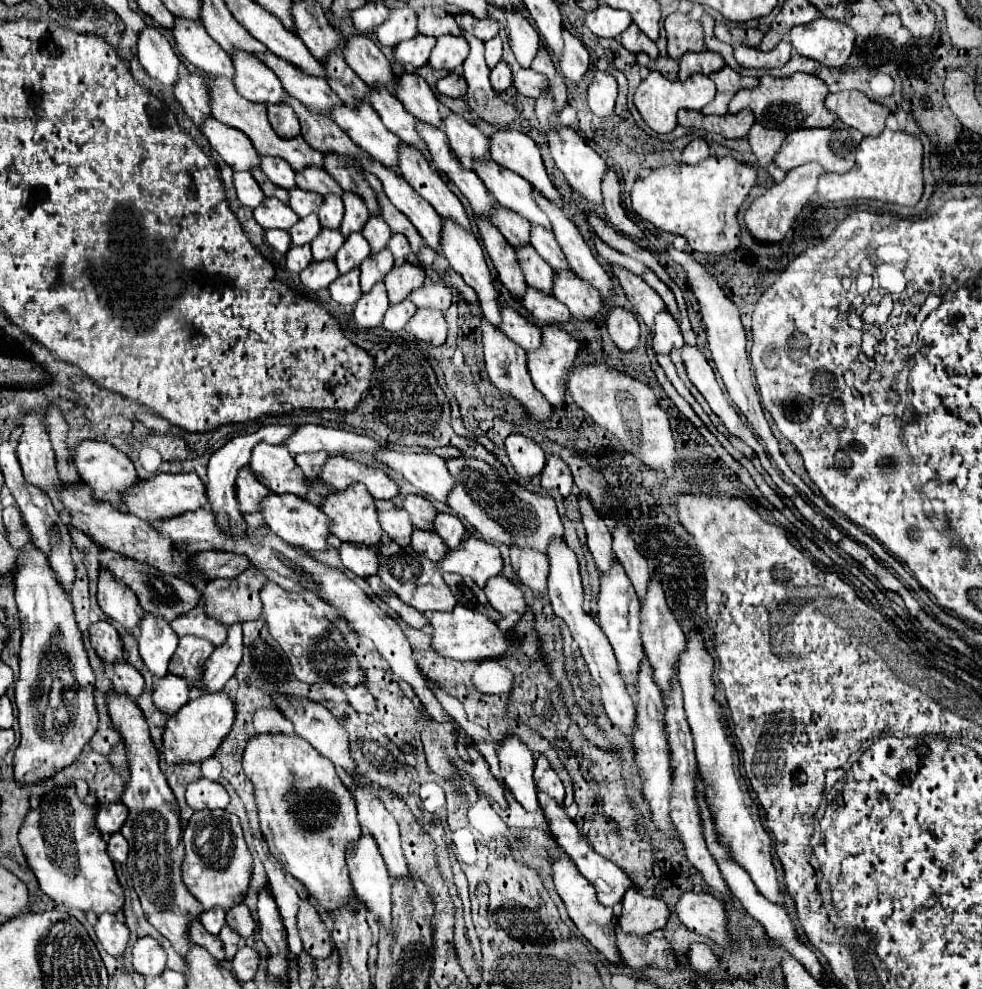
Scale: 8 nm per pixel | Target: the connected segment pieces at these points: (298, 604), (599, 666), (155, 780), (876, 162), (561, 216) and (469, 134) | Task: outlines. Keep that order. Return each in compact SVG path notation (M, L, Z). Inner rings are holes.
M267 581L265 587L261 589L261 601L263 601L263 617L269 625L269 631L273 639L281 645L281 649L287 653L293 673L299 681L309 685L319 685L319 683L331 683L335 687L349 685L343 689L349 697L349 703L355 707L355 711L371 715L377 709L375 697L367 691L365 685L361 685L365 671L357 663L355 653L345 645L345 637L335 627L335 623L331 623L327 617L317 617L315 609L307 605L307 601L299 593L285 591L273 581Z
M563 537L551 539L551 543L547 547L547 557L549 557L547 589L549 589L549 599L551 599L551 605L553 605L553 611L555 611L557 617L561 617L567 623L567 627L569 627L573 639L575 639L575 645L581 649L581 655L589 665L593 679L599 683L601 695L603 695L603 705L605 705L609 719L631 741L633 739L633 719L635 719L635 705L633 705L633 697L631 697L631 689L629 689L631 685L627 685L625 679L619 675L617 659L613 655L613 649L611 649L607 637L603 635L601 627L583 609L583 589L581 589L581 575L579 575L577 557L567 547Z
M111 691L107 697L107 705L109 705L109 715L113 723L117 725L129 749L131 783L125 787L123 797L121 797L121 801L129 809L129 817L123 823L121 833L129 841L127 871L133 879L133 887L139 895L145 917L163 937L171 941L179 957L185 959L185 955L191 949L191 941L193 941L195 945L207 949L223 967L229 967L229 961L223 951L223 941L217 935L207 933L205 927L199 923L199 919L195 919L201 915L203 907L187 891L181 879L183 841L181 841L179 805L175 803L175 797L171 795L171 789L167 787L167 781L159 769L159 755L157 755L155 745L151 743L147 721L141 709L131 699L127 699L127 695L117 695L115 691ZM189 925L191 925L191 937L189 937Z
M883 129L877 137L865 137L857 151L857 163L847 173L823 173L817 193L825 201L879 199L913 207L923 195L923 143L917 135Z
M537 189L533 191L533 199L547 213L547 217L549 217L549 221L553 225L553 235L555 235L557 243L561 245L561 249L563 249L563 253L565 253L565 257L569 261L569 267L581 279L587 279L593 287L597 287L603 299L609 299L611 291L613 291L611 277L599 265L599 261L595 259L595 255L589 251L589 247L583 241L583 237L577 231L577 227L565 217L565 213L561 211L561 207L557 207L555 203L551 203Z
M445 111L443 131L463 167L471 169L475 159L489 159L487 137L469 121L453 111Z

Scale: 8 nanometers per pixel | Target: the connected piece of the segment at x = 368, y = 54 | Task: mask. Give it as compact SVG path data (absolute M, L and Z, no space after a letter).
M353 35L343 43L343 57L347 65L367 83L367 85L393 85L393 71L381 49L365 35Z

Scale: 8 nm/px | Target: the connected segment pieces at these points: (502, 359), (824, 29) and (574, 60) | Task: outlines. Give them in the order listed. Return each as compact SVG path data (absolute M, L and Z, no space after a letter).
M485 317L481 321L481 333L483 333L483 347L485 347L485 367L487 367L487 375L491 379L491 383L503 391L513 395L517 401L521 401L527 411L537 419L537 421L547 421L553 413L551 413L551 405L543 399L543 395L535 389L535 385L531 383L529 371L527 371L527 361L525 361L525 351L523 347L519 347L517 343L513 343L511 339L507 339L507 335L503 335L493 323L489 323Z
M817 17L789 33L793 49L827 67L841 67L855 45L855 31L837 19Z
M563 31L563 39L565 39L565 47L563 47L563 55L559 61L561 73L563 77L571 81L581 81L581 77L585 75L589 67L589 53L583 47L583 43L569 31Z

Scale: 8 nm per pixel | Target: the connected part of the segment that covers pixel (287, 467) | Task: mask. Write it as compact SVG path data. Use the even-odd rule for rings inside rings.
M259 443L253 449L251 457L251 471L261 479L265 487L269 487L273 493L295 493L299 497L307 497L313 489L317 495L327 497L335 489L323 483L321 479L315 479L307 483L303 471L297 467L293 455L281 447L281 445L269 445Z

